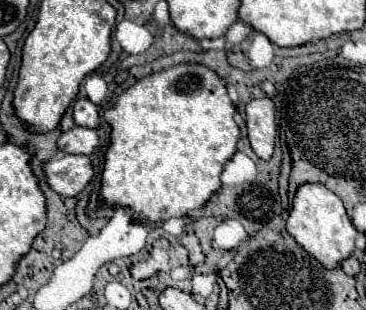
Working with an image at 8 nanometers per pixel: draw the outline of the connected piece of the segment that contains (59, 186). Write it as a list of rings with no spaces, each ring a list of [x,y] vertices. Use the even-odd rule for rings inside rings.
[[[62,153],[46,163],[46,177],[58,195],[78,197],[94,179],[94,167],[86,155]]]

